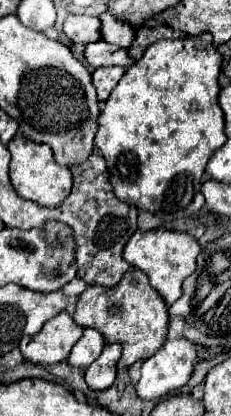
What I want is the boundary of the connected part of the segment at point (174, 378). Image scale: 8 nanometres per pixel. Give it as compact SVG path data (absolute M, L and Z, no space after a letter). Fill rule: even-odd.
M188 338L166 340L162 348L142 364L142 376L136 384L142 400L154 400L170 390L182 388L194 370L196 346Z

